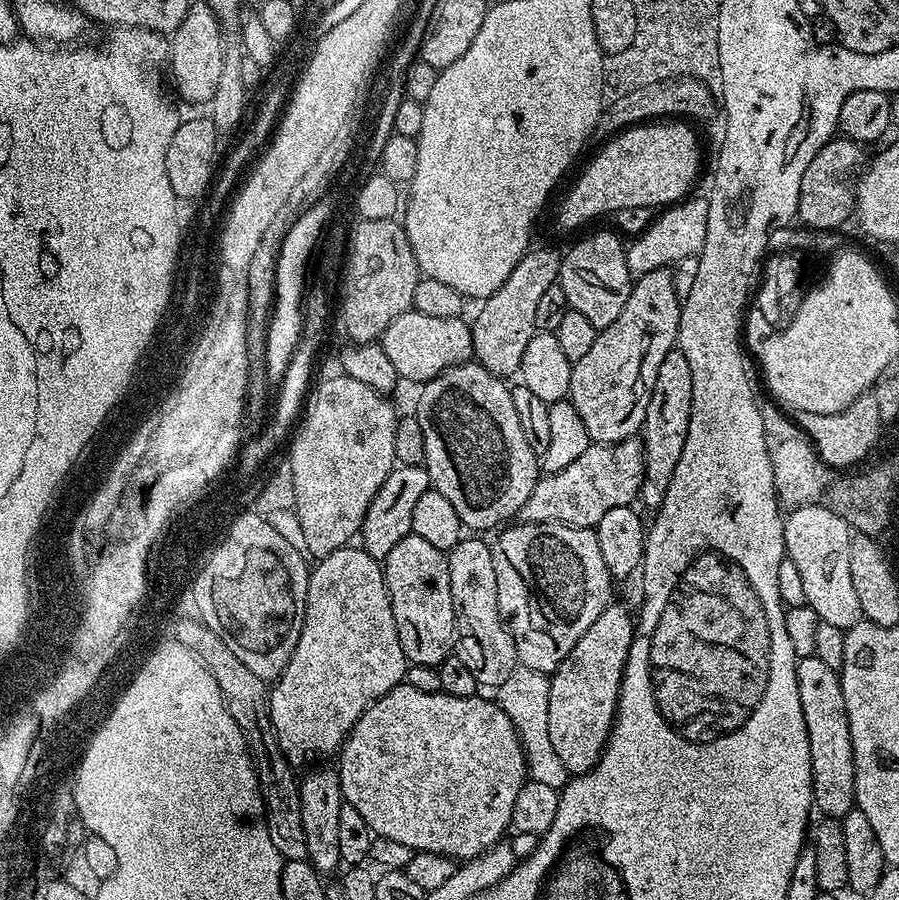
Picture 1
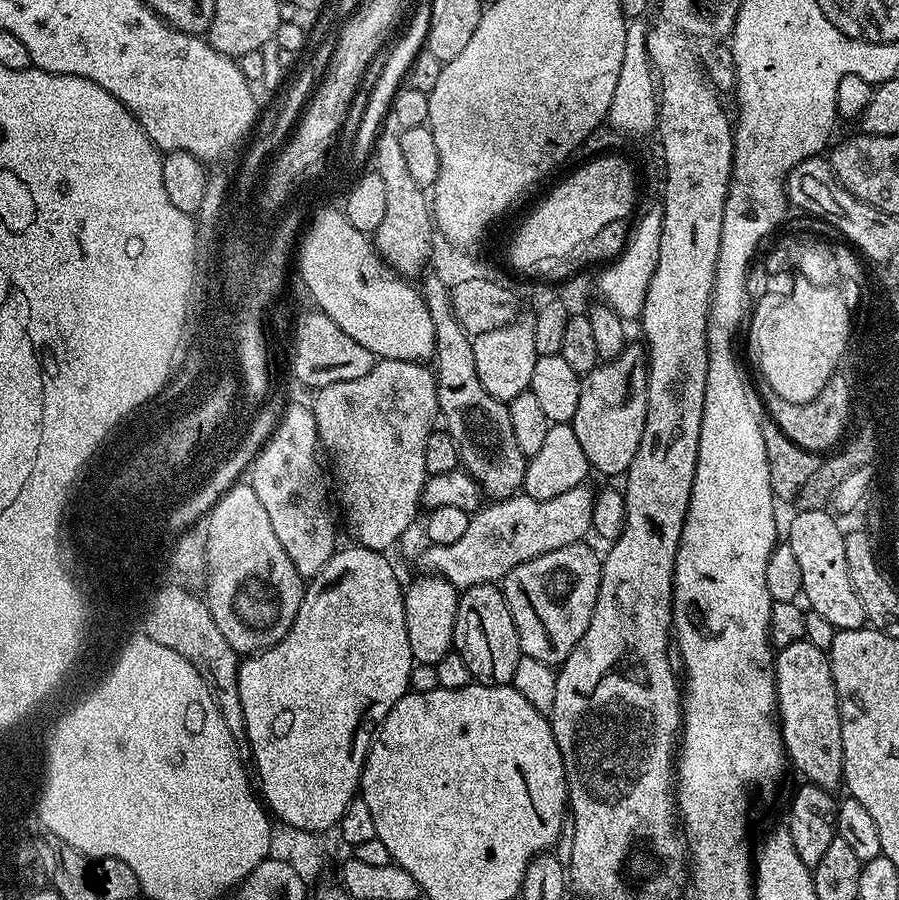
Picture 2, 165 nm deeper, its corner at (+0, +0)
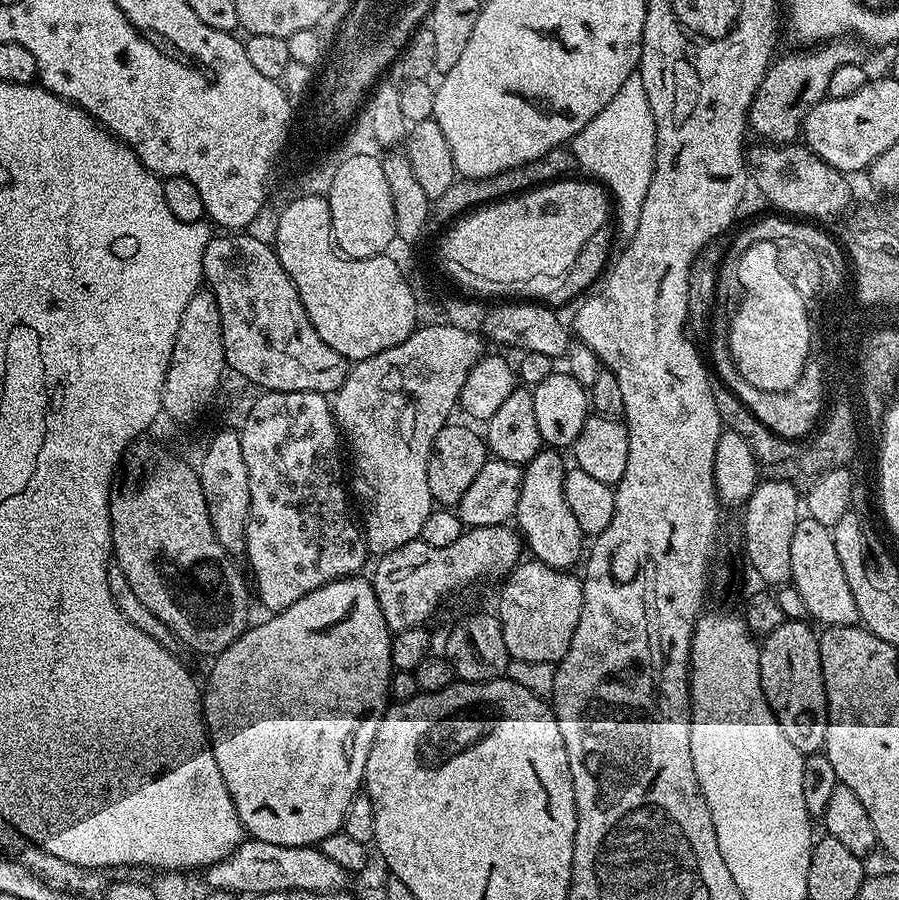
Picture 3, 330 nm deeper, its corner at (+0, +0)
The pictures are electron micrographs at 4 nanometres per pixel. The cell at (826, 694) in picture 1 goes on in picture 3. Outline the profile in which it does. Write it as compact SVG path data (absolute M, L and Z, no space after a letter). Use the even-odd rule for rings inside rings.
M786 620L778 630L774 630L769 636L763 637L760 644L760 685L764 691L766 702L778 718L778 726L782 726L786 738L794 750L802 754L811 754L823 749L826 738L826 726L828 725L828 703L826 702L826 686L822 678L822 658L820 657L820 637L817 629L812 629L811 623L803 620Z

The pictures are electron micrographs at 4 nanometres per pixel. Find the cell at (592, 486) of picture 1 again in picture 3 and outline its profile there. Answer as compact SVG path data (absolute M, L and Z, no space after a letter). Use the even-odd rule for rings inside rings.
M508 524L468 528L451 546L426 546L422 539L411 540L398 550L375 561L376 573L370 576L372 589L382 606L382 618L391 632L419 628L436 612L436 607L451 592L460 592L479 580L491 576L504 578L521 563L522 537L515 527Z

